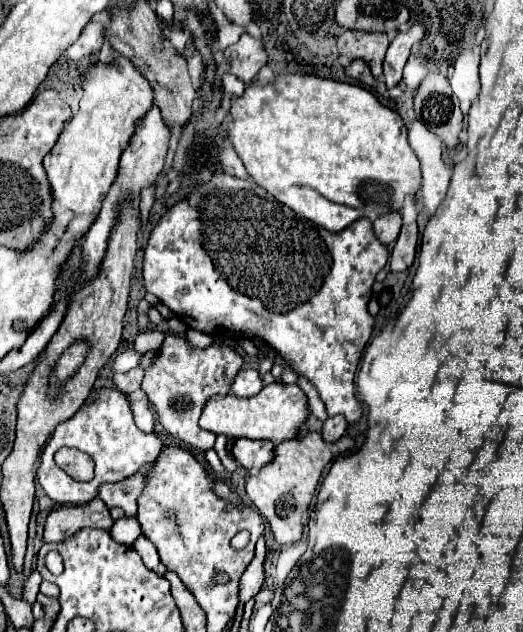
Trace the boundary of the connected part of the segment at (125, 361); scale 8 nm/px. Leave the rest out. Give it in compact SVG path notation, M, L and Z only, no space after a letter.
M125 350L125 352L121 352L117 356L113 370L115 372L125 372L125 370L129 372L129 370L133 370L133 368L137 368L141 364L141 358L143 358L143 354L139 354L137 350Z

